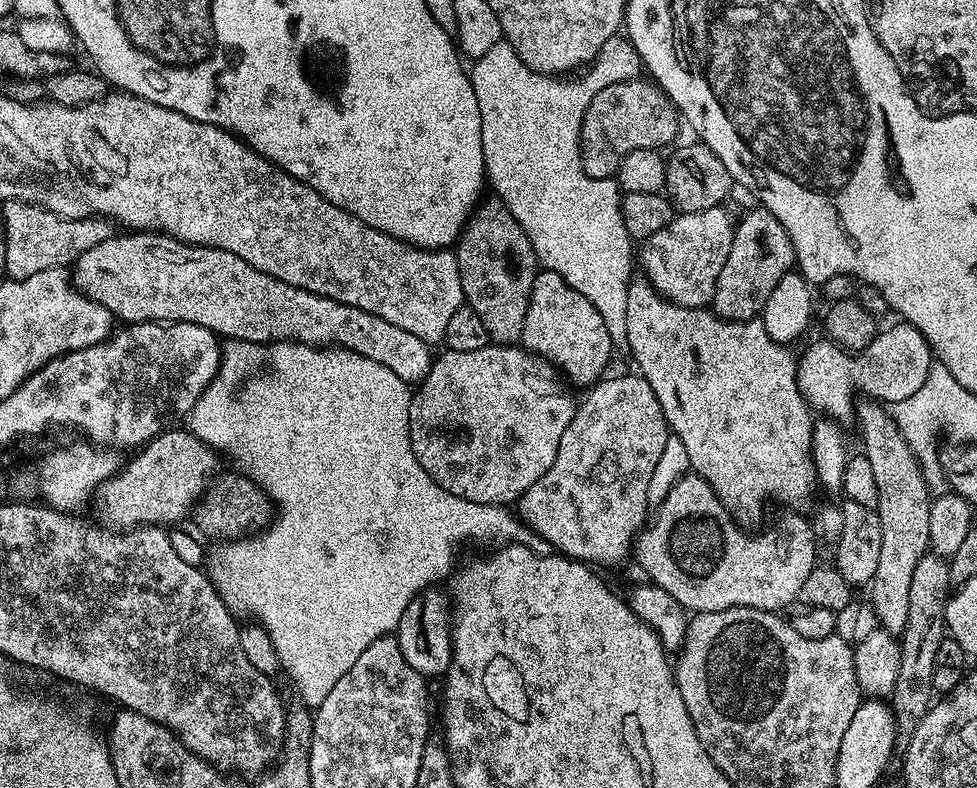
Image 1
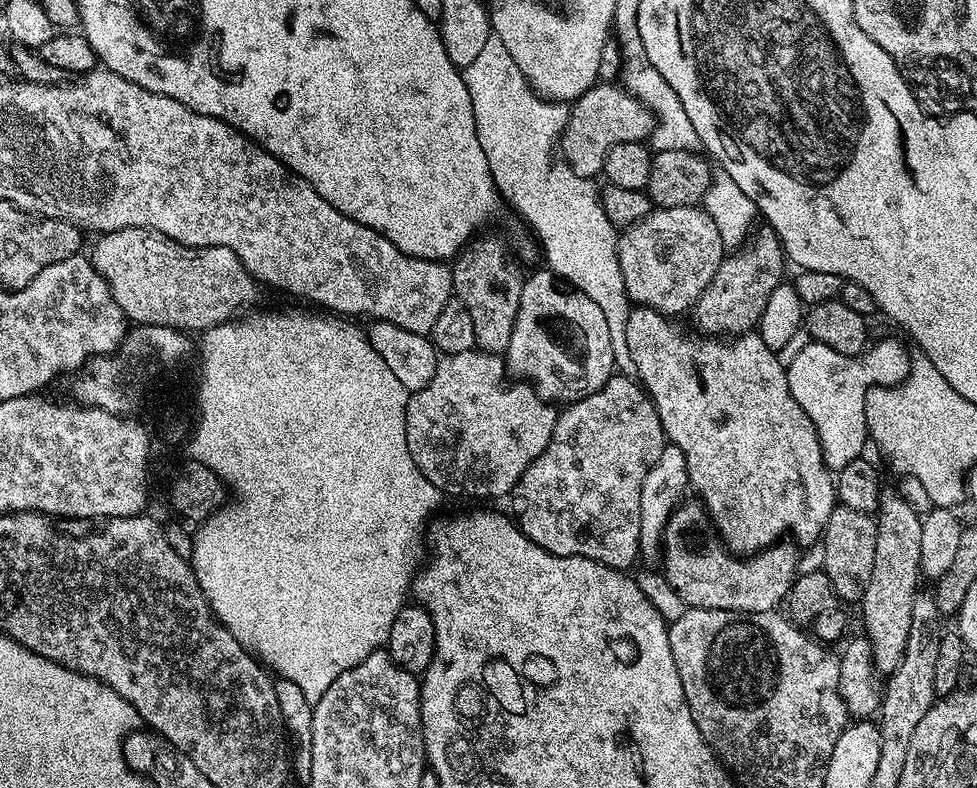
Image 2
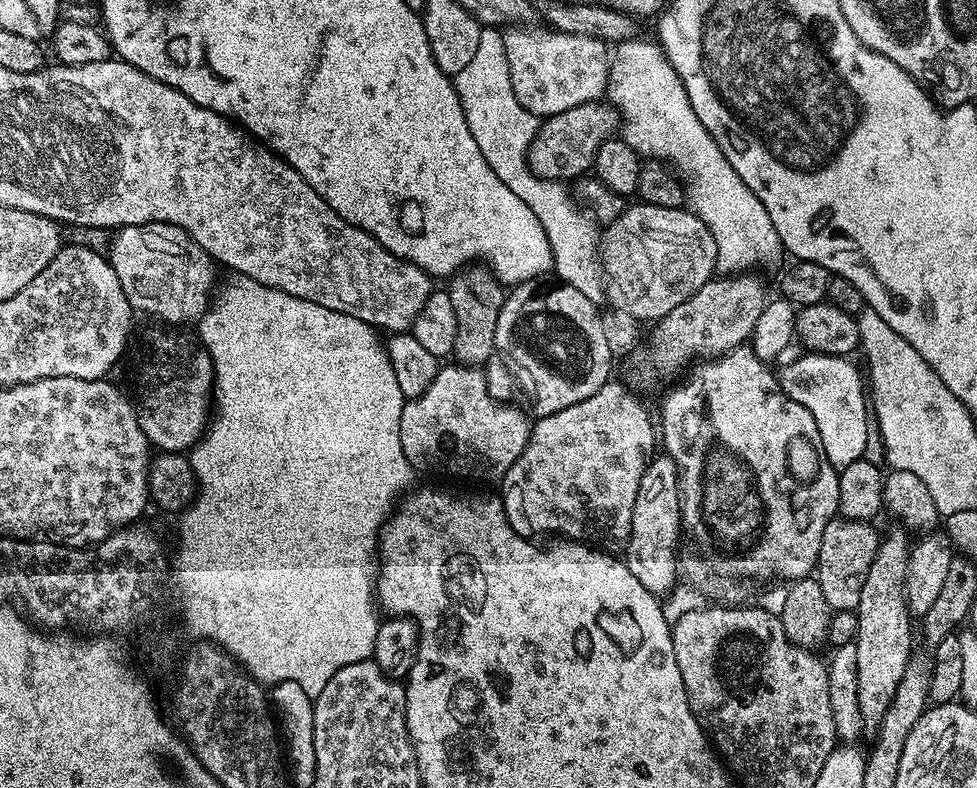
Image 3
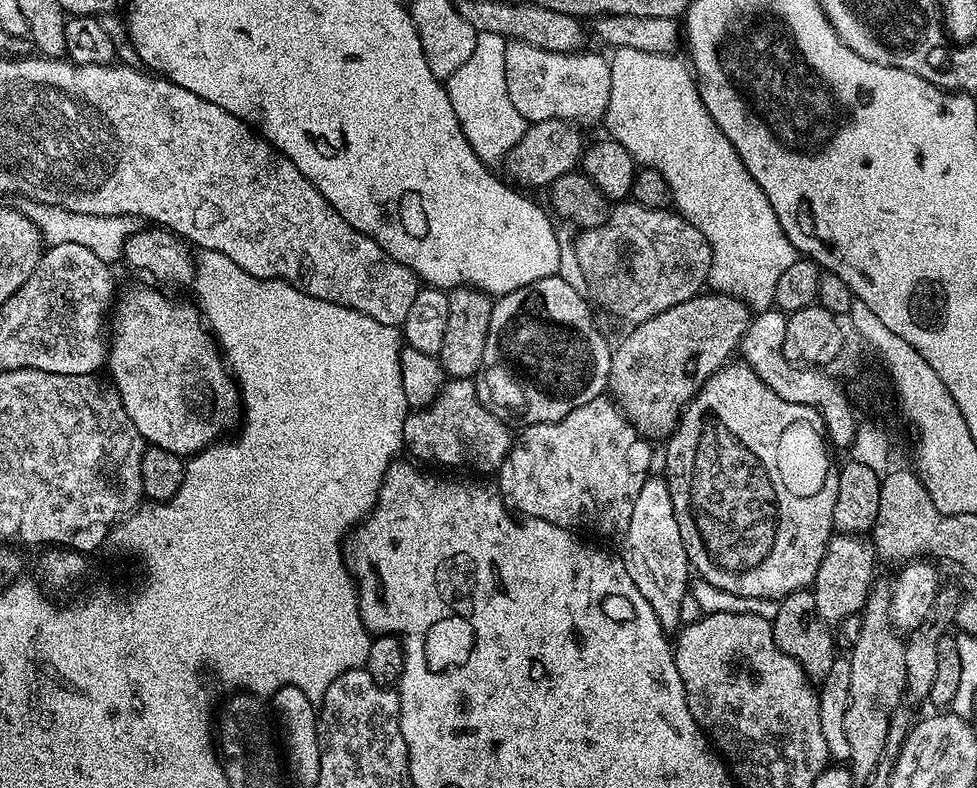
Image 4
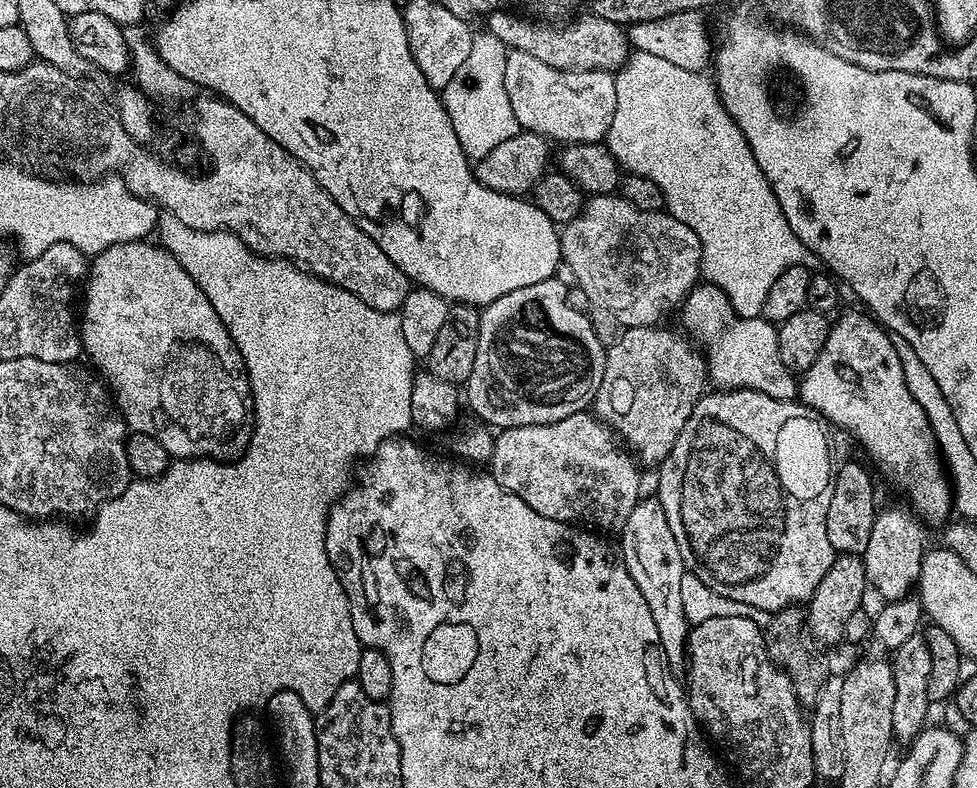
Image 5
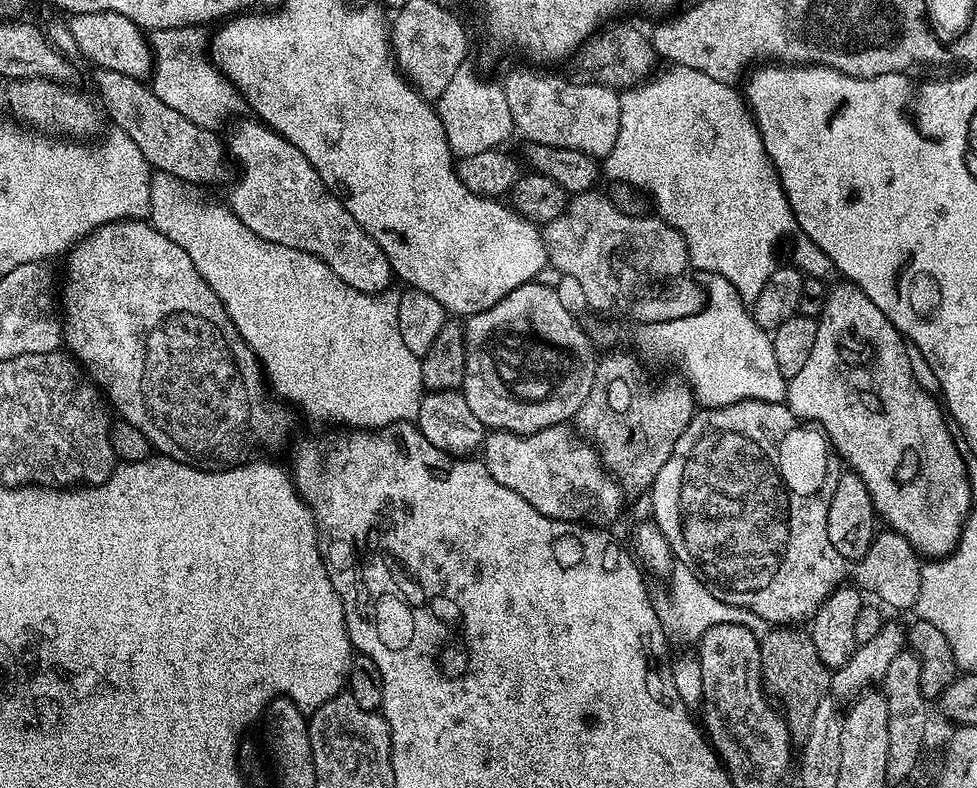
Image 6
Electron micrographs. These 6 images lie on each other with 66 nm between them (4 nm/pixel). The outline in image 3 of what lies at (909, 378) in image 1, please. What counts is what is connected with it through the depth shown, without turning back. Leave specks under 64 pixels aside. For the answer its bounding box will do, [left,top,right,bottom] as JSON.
[779,352,870,470]

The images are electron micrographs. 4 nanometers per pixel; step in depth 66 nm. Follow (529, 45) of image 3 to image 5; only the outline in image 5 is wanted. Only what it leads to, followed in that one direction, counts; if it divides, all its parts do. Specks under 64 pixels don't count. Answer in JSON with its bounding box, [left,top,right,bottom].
[506,51,616,144]

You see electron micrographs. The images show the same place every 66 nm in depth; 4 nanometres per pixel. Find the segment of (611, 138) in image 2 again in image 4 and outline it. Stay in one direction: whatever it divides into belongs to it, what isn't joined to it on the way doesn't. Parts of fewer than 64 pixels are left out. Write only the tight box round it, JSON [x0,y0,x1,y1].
[506,120,586,190]

